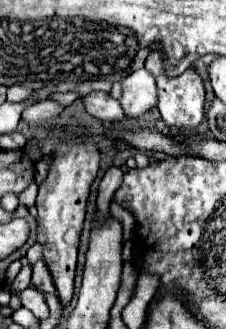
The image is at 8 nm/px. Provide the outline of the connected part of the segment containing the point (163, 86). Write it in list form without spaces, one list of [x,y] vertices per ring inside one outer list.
[[[151,53],[145,61],[145,69],[155,77],[157,81],[157,89],[159,89],[159,95],[157,95],[157,107],[161,111],[161,117],[167,125],[171,127],[177,127],[177,129],[183,129],[183,127],[197,127],[203,119],[203,103],[205,103],[205,87],[203,87],[203,81],[199,77],[197,71],[193,69],[187,69],[183,75],[179,77],[173,77],[169,79],[165,73],[163,73],[163,65],[161,65],[161,53]]]

